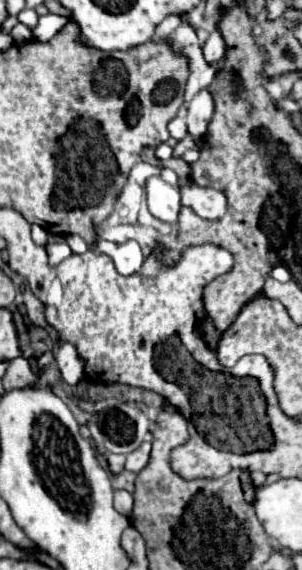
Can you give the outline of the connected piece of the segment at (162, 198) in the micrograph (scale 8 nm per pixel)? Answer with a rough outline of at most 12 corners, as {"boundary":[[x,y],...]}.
{"boundary":[[160,177],[146,183],[148,211],[176,223],[180,193]]}

